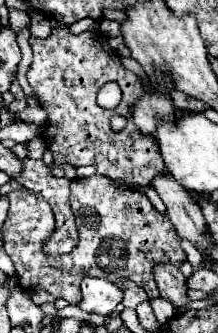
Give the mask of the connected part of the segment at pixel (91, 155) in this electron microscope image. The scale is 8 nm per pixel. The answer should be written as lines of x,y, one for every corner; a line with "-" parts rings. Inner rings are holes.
55,28
49,38
31,38
29,42
33,48
33,64
27,72
27,80
39,94
41,106
49,114
49,126
41,128
41,134
53,152
53,160
75,168
87,164
95,166
99,174
113,178
113,182
121,188
151,184
151,180
161,174
165,166
157,144
139,134
139,128
131,116
133,104
143,96
143,84
121,64
119,54
109,48
107,36
99,30
89,30
75,36
67,28
-
107,82
117,82
123,90
123,102
115,110
103,110
95,100
99,88
-
113,114
127,118
127,126
121,132
113,132
111,128

